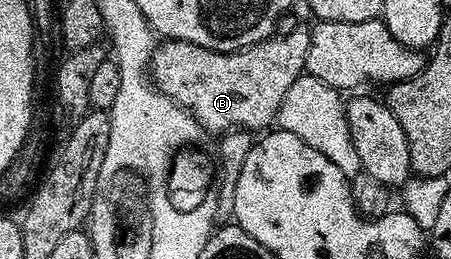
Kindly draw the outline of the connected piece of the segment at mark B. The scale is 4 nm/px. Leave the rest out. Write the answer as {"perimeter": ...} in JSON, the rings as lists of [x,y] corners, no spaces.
{"perimeter":[[[300,26],[292,34],[273,34],[267,40],[236,52],[215,52],[190,42],[165,39],[155,45],[150,65],[150,80],[160,91],[171,92],[184,101],[187,109],[195,108],[197,116],[209,126],[210,134],[225,134],[233,130],[267,129],[275,121],[286,92],[296,79],[305,75],[306,54],[310,50],[310,31]]]}

